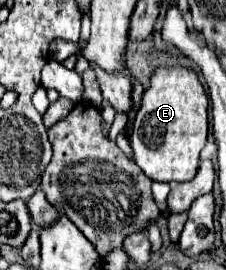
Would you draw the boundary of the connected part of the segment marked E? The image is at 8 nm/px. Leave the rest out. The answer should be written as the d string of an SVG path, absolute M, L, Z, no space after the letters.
M156 68L150 88L142 96L142 106L134 120L130 146L134 162L156 182L188 182L196 176L198 156L208 136L208 96L198 76L190 68Z

